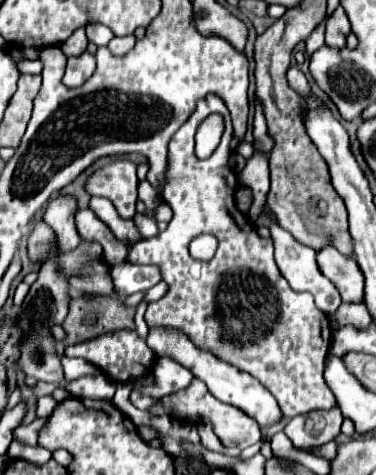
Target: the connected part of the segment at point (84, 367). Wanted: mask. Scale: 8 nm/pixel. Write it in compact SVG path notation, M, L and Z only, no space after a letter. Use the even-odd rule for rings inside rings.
M60 355L60 363L64 365L64 369L68 371L68 381L74 381L74 379L80 379L84 375L96 375L98 369L94 365L90 365L88 361L84 359L74 359L74 357L66 357L66 355Z

